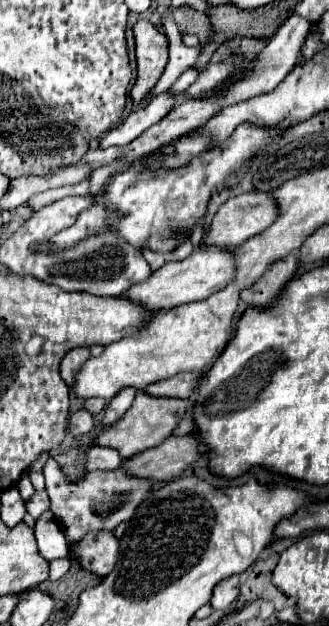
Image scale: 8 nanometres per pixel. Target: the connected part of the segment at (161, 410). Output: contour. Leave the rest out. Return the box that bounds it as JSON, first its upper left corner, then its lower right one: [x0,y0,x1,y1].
[96,392,194,458]

